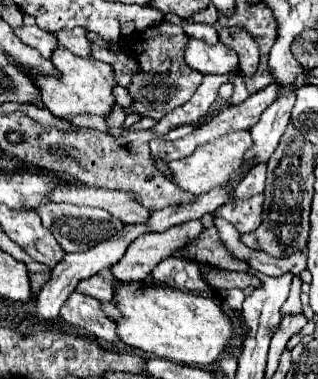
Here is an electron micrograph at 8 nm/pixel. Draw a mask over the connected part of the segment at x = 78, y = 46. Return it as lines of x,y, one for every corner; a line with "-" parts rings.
72,28
72,30
58,30
54,32
56,40
60,46
68,48
72,54
76,56
88,56
88,50
92,46
92,42
88,42
84,28

